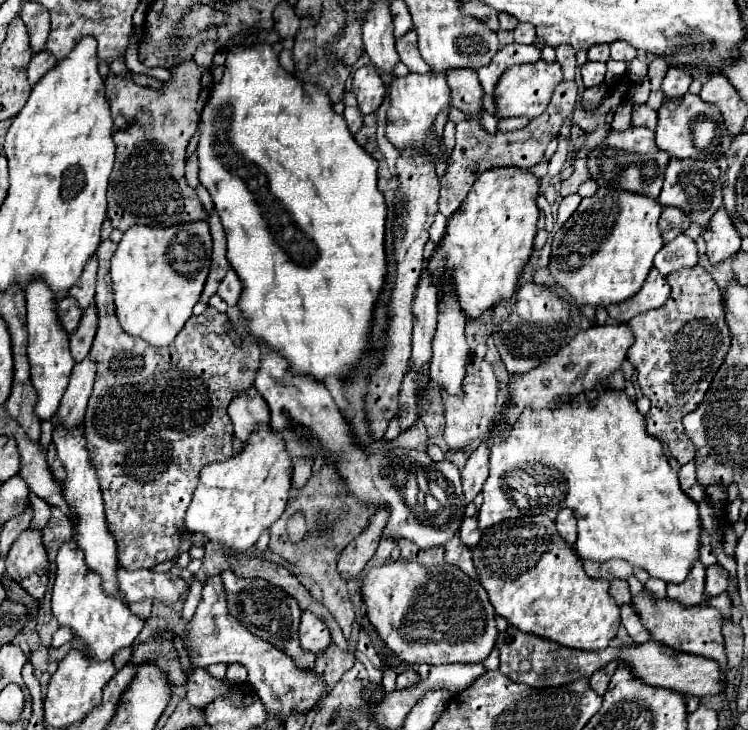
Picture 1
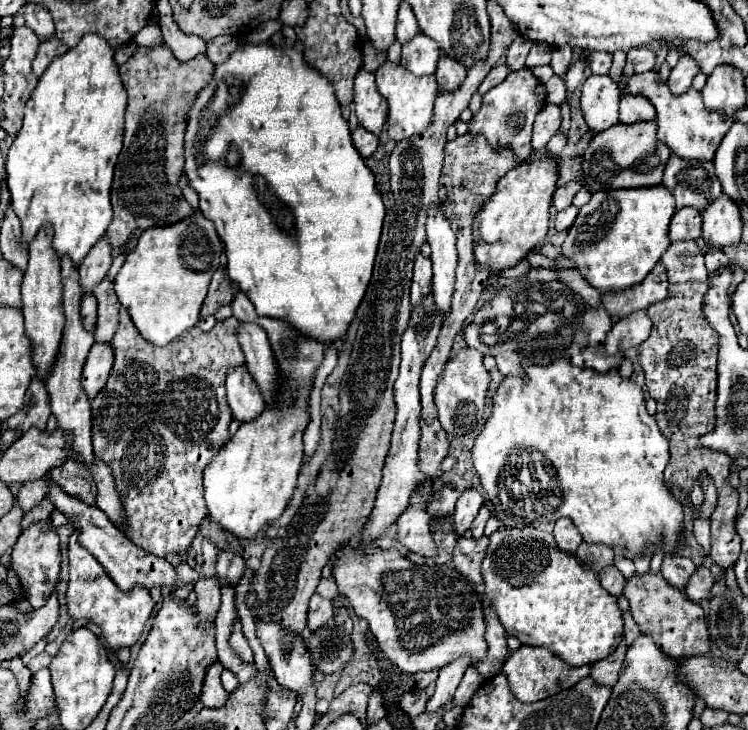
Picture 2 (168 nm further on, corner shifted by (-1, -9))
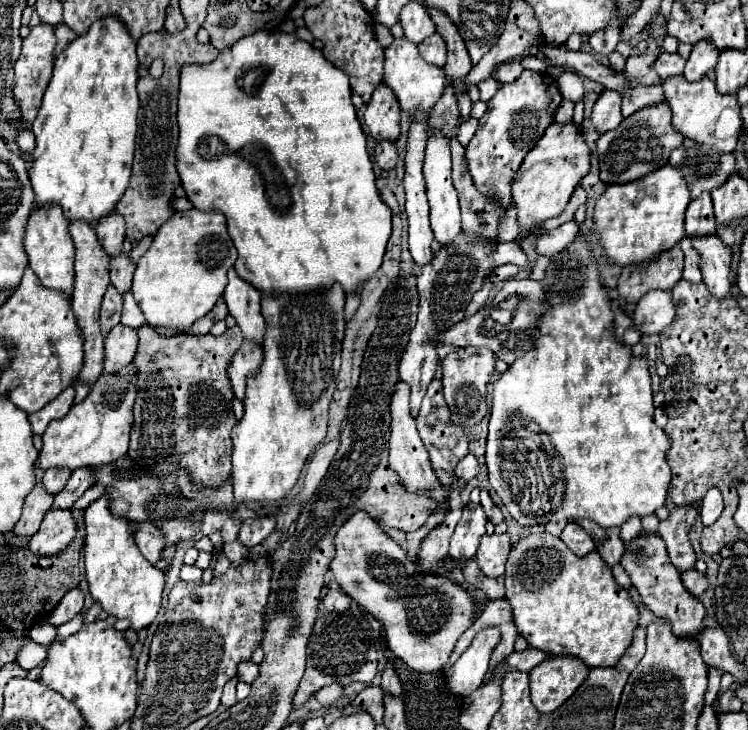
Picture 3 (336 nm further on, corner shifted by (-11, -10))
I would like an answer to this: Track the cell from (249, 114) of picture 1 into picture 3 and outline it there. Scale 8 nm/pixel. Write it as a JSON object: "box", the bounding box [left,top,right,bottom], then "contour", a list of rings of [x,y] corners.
{"box":[177,31,391,293],"contour":[[[255,31],[247,37],[243,37],[241,41],[233,43],[231,47],[219,51],[217,59],[207,63],[207,65],[183,65],[181,69],[181,85],[179,85],[179,109],[177,109],[177,123],[179,123],[179,141],[177,141],[177,173],[181,177],[181,185],[187,193],[187,199],[193,203],[195,209],[203,209],[203,211],[209,211],[209,209],[217,209],[217,211],[223,211],[223,215],[227,217],[227,225],[229,225],[229,235],[237,247],[237,261],[235,261],[235,271],[241,275],[241,279],[249,281],[251,285],[255,285],[261,293],[283,293],[283,291],[311,291],[311,289],[325,289],[325,287],[331,287],[331,283],[339,281],[345,289],[345,293],[353,293],[357,291],[369,277],[373,277],[377,273],[377,269],[381,267],[381,261],[383,261],[383,255],[385,255],[385,245],[389,241],[389,235],[391,235],[391,211],[389,207],[383,203],[377,187],[375,187],[375,173],[373,173],[373,163],[369,159],[369,153],[367,153],[367,145],[365,145],[365,133],[361,129],[361,123],[357,119],[357,113],[355,113],[355,107],[351,103],[351,87],[349,87],[349,79],[343,71],[339,71],[333,63],[327,63],[327,59],[323,57],[323,53],[315,47],[311,47],[307,41],[299,41],[295,35],[287,35],[287,33],[271,33],[271,31]]]}

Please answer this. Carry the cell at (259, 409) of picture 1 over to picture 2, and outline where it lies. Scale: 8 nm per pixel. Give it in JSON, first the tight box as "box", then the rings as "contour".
{"box":[225,366,265,424],"contour":[[[241,366],[241,370],[229,372],[225,386],[227,386],[227,402],[237,422],[243,424],[261,416],[261,412],[265,410],[265,400],[261,398],[261,392],[257,390],[257,384],[253,382],[245,366]]]}

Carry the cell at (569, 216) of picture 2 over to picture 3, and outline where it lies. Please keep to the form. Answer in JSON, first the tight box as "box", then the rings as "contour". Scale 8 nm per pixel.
{"box":[535,221,577,257],"contour":[[[567,221],[561,227],[553,229],[553,231],[545,231],[539,235],[537,243],[535,243],[535,251],[539,255],[547,255],[551,257],[557,251],[563,251],[563,247],[567,247],[571,243],[571,239],[577,233],[577,225],[575,221]]]}

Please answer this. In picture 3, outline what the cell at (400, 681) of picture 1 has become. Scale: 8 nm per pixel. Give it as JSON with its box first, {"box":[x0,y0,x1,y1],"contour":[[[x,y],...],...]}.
{"box":[507,647,547,671],"contour":[[[527,647],[521,653],[511,653],[507,657],[507,667],[519,669],[519,671],[531,671],[531,667],[537,667],[545,657],[547,657],[545,651],[535,649],[535,647]]]}

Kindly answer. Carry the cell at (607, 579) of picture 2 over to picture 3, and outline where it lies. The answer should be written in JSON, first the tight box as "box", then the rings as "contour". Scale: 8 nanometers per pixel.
{"box":[599,529,623,567],"contour":[[[607,529],[607,537],[605,537],[605,543],[599,545],[599,555],[603,557],[603,561],[613,567],[615,563],[619,563],[621,555],[623,555],[623,541],[621,541],[621,535],[619,535],[621,529]]]}

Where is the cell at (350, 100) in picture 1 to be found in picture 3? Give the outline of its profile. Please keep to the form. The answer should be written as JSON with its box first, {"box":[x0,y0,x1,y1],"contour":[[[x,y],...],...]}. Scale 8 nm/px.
{"box":[375,141,397,171],"contour":[[[381,141],[375,147],[375,161],[383,171],[393,171],[397,165],[397,147],[391,141]]]}

